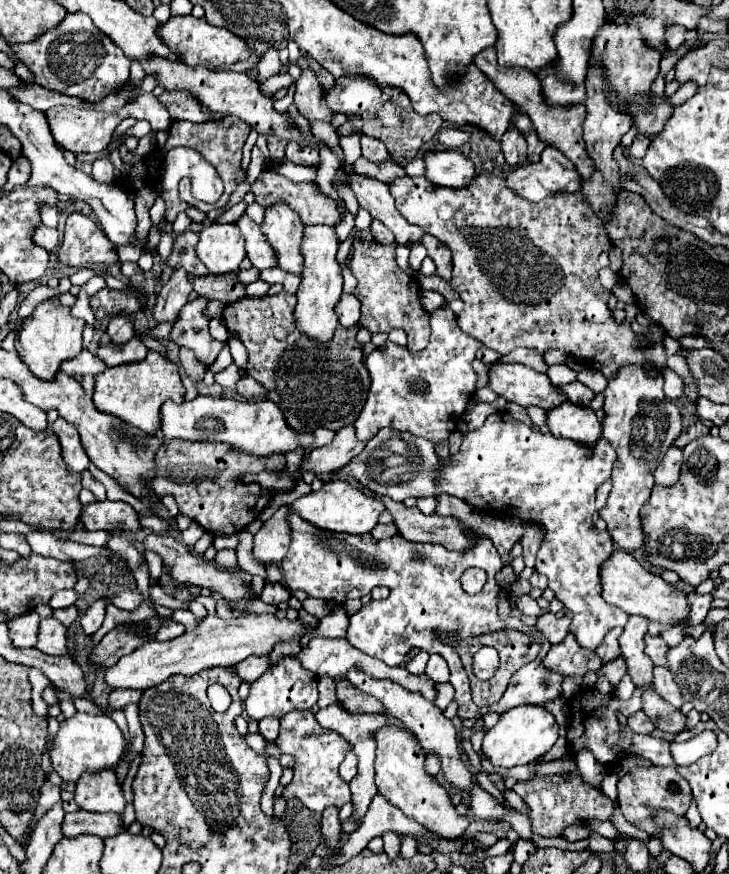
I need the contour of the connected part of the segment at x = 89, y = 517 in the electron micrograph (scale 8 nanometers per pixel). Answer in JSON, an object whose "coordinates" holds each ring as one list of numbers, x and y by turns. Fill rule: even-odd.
{"coordinates":[[95,501,83,507,81,511,81,521,87,531,113,531,115,525,117,529,123,531,137,531,139,525,139,515,135,509,123,501]]}

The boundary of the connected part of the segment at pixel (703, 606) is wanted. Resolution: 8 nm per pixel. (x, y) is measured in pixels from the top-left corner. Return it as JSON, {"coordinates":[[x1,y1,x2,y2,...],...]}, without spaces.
{"coordinates":[[689,593,689,605,691,605,691,613,689,613,689,625,697,625,697,623,701,623,703,619,705,619,705,615,707,615,707,611,711,609,711,601,713,601,713,597,711,595,699,595,699,593]]}

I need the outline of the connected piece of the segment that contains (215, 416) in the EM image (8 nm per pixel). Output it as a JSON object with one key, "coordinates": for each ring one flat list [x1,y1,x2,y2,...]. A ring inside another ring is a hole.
{"coordinates":[[199,395,193,401,165,401,161,405,161,437,163,443,173,439,183,441,223,441,229,443,245,453,253,455,271,455,271,453,287,453,297,445,309,447,313,443,311,433,297,433,293,431,281,409,273,401,237,401,237,399,223,399,211,395],[175,433,191,433,191,437,175,437]]}

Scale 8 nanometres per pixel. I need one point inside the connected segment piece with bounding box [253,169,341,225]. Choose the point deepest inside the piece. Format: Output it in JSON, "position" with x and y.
{"position":[314,209]}

